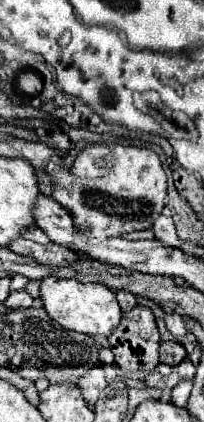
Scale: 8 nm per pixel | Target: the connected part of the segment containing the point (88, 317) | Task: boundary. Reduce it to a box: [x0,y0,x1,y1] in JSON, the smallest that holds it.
[42,278,122,336]

